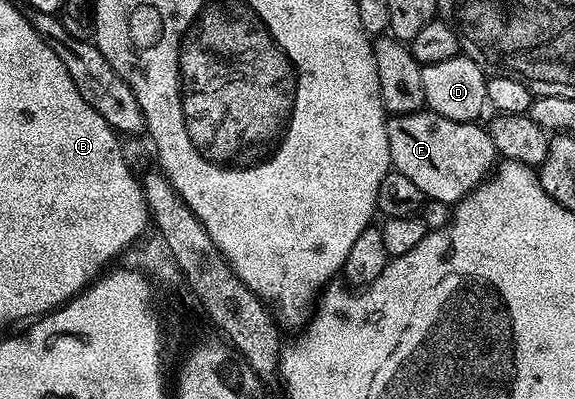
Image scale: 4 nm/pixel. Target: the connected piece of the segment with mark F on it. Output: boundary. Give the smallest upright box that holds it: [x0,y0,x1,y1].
[387,109,499,205]

